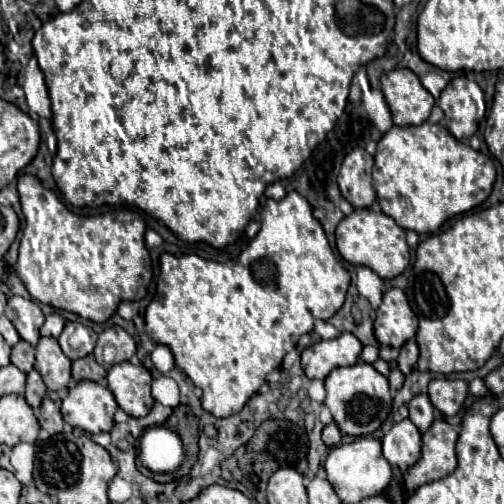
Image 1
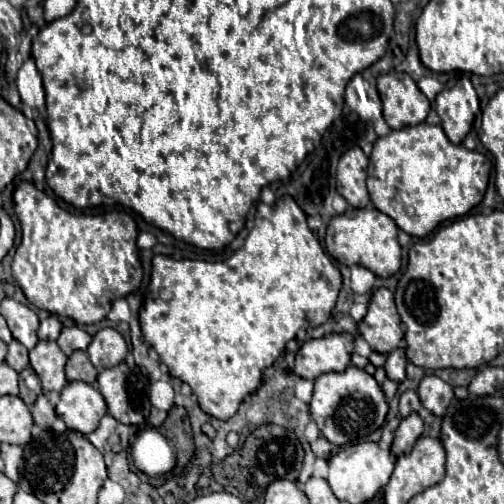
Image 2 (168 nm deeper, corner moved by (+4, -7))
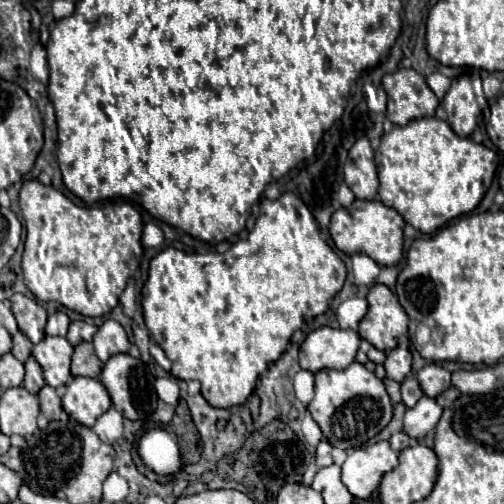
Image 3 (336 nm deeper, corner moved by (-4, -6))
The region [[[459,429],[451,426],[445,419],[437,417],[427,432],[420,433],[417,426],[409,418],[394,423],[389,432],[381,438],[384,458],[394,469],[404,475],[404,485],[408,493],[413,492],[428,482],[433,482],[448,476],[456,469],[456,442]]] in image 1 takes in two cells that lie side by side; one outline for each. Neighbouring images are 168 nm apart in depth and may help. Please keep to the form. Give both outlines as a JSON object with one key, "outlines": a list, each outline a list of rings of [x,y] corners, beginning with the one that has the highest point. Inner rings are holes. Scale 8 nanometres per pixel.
{"outlines":[[[[437,417],[428,431],[422,433],[420,459],[403,472],[403,486],[408,493],[428,482],[440,480],[456,469],[458,432],[457,427]]],[[[409,418],[394,423],[381,438],[384,458],[394,469],[405,472],[420,459],[422,433]]]]}

